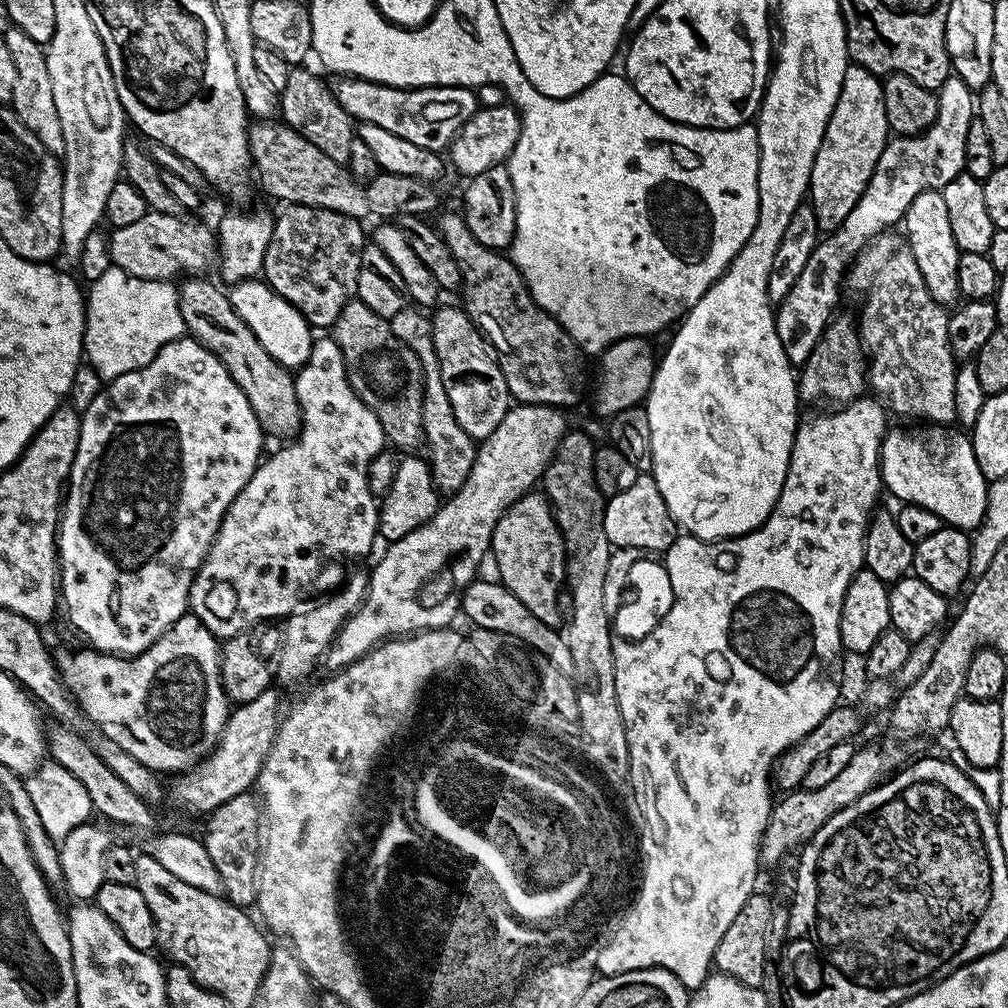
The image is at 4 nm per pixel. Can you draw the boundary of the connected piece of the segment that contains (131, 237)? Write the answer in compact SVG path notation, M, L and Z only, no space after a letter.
M150 210L139 222L115 229L108 236L113 265L134 278L167 282L175 281L175 276L196 278L204 274L208 263L217 259L218 236L206 225L188 219Z

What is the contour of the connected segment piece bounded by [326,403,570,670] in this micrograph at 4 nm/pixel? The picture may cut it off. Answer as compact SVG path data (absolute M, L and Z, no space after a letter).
M517 403L515 406L509 407L506 418L502 418L502 422L498 422L498 427L495 428L494 434L490 434L486 439L479 441L476 457L474 458L474 466L470 470L470 474L466 478L466 482L462 482L462 486L456 492L451 493L441 503L440 509L434 514L434 518L430 522L426 522L422 526L418 526L418 530L414 530L410 534L406 534L406 538L401 540L391 541L387 545L388 549L384 552L384 557L376 564L376 569L371 569L368 577L368 591L364 594L364 600L360 603L360 607L344 621L344 624L336 634L336 639L332 641L332 644L326 653L326 664L328 660L329 669L339 670L350 666L358 658L362 658L367 652L372 651L373 648L379 648L381 644L386 640L393 638L407 638L417 632L425 630L431 630L434 628L447 628L453 623L452 619L455 618L456 612L461 611L462 601L464 599L464 591L468 589L468 585L473 580L477 579L478 573L476 572L480 568L480 563L483 562L484 556L489 555L492 547L492 535L494 530L498 526L498 522L502 518L502 514L513 504L518 502L518 498L522 498L527 492L533 491L541 483L542 477L548 464L554 458L554 454L558 450L558 446L562 442L565 432L569 431L570 424L564 417L565 413L558 408L549 408L547 404L521 404Z

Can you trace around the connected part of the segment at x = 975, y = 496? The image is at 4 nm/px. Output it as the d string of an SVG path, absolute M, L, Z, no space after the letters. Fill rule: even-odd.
M908 426L912 428L896 428L884 433L884 441L880 447L880 475L882 484L885 489L888 488L897 496L897 501L905 504L917 504L918 506L926 506L926 510L934 510L934 514L938 514L938 518L945 525L959 528L961 530L975 530L984 523L984 507L988 504L988 485L989 481L985 480L982 470L978 470L976 459L974 458L974 446L971 439L966 438L960 432L955 432L952 426Z

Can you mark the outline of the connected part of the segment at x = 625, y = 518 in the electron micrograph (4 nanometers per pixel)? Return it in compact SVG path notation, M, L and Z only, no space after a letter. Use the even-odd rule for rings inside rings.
M640 474L622 494L607 497L604 505L604 529L613 548L637 548L641 554L667 553L676 541L678 529L670 510L666 510L666 498L658 491L658 482L651 474Z

